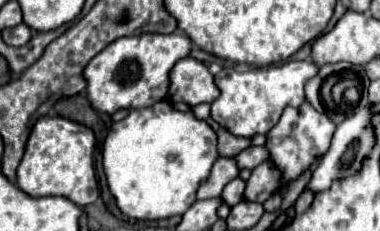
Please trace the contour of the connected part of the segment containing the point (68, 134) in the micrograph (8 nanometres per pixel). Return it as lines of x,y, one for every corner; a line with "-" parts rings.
41,117
29,135
25,155
17,167
17,187
31,197
61,195
85,207
99,197
99,187
93,169
93,149
95,133
71,119
65,117

